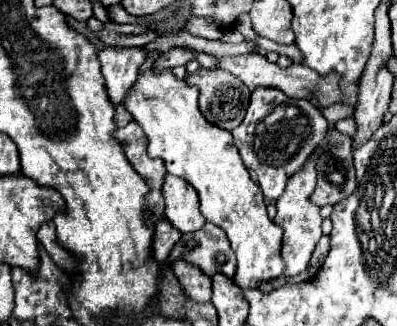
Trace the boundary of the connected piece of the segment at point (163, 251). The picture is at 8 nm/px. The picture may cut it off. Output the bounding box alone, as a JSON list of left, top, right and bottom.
[153,219,181,261]

